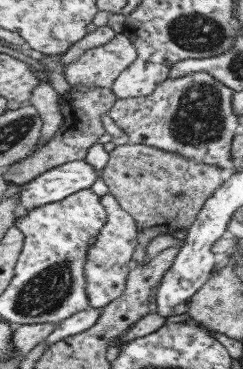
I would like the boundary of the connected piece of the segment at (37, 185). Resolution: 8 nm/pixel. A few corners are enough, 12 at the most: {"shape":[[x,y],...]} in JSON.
{"shape":[[68,161],[21,185],[20,217],[58,202],[100,176]]}

